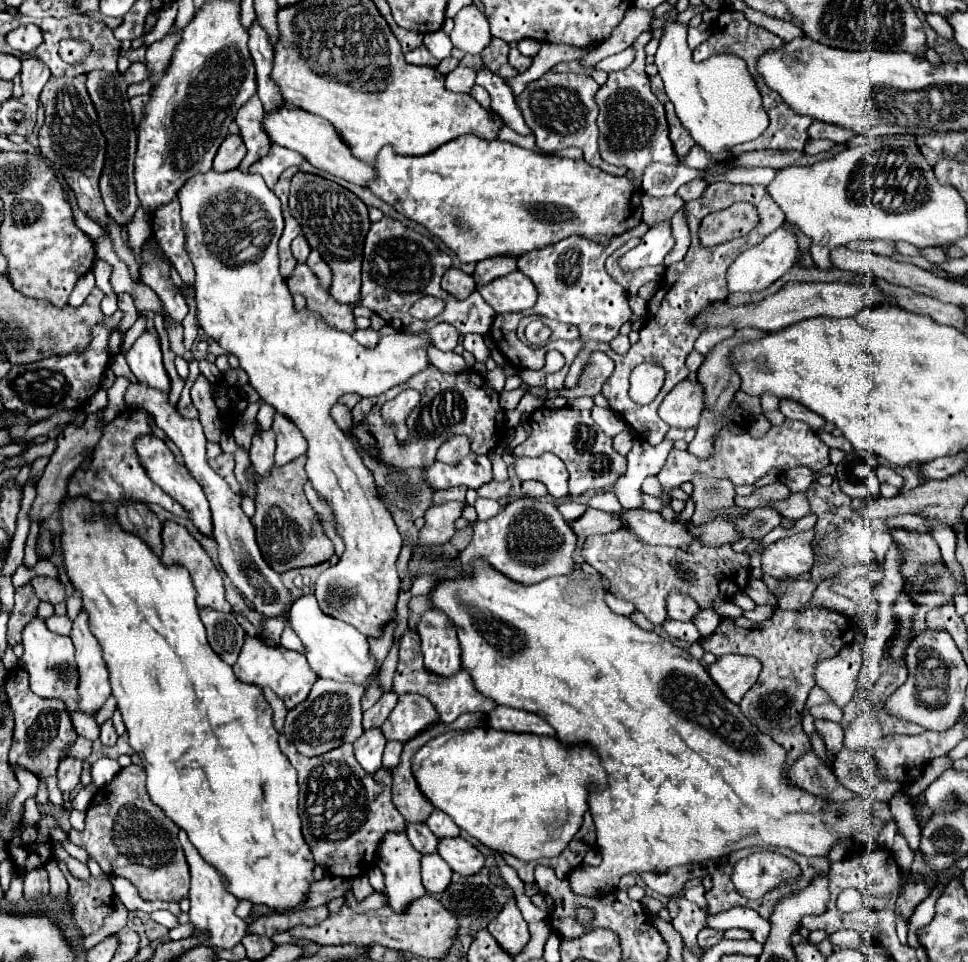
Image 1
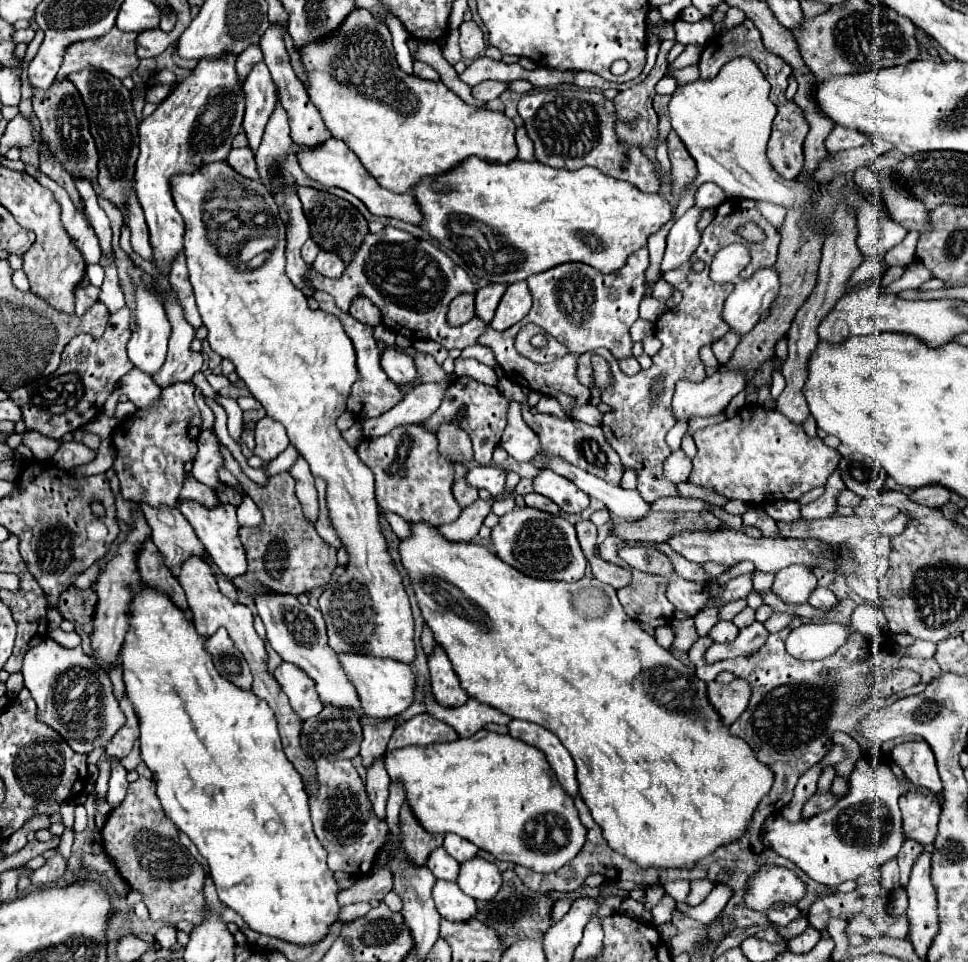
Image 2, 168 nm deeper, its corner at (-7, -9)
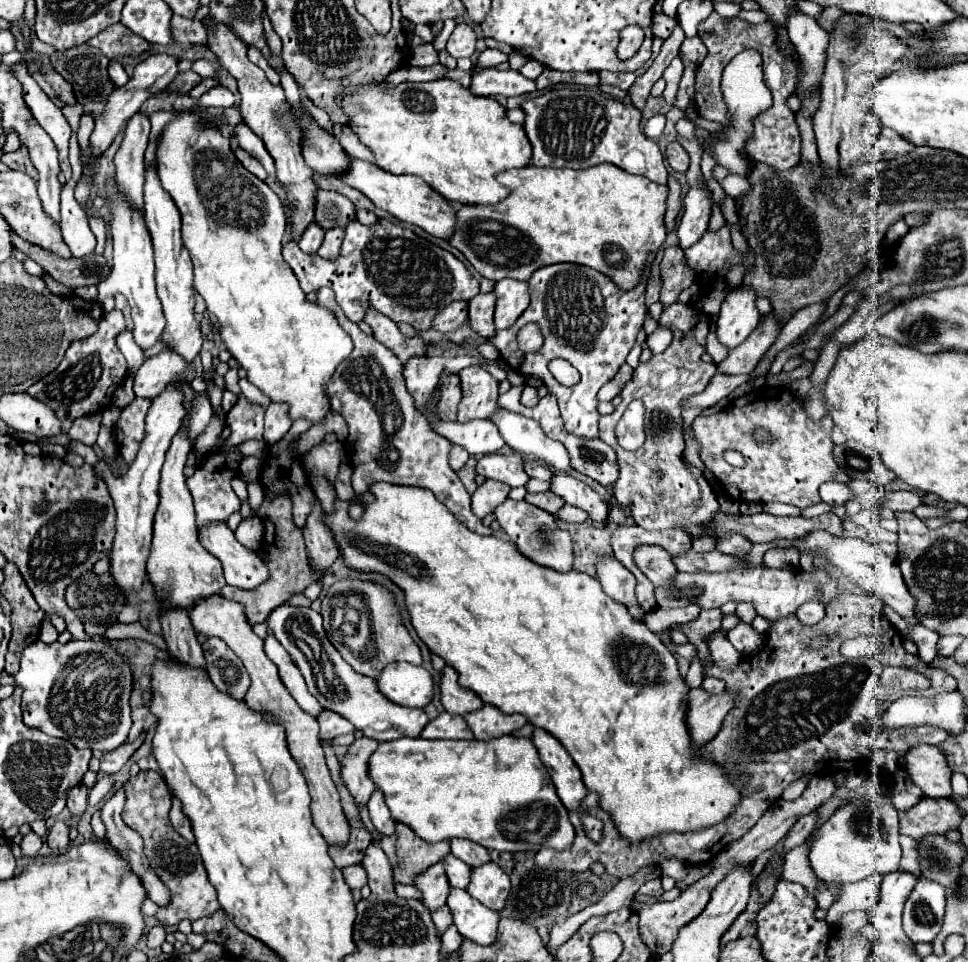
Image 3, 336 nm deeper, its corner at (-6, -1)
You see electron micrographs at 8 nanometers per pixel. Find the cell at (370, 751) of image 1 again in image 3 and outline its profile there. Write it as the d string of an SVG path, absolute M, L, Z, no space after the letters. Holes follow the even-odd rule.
M379 791L373 793L371 801L369 801L369 815L371 815L371 821L377 829L377 833L381 835L393 835L395 833L395 821L391 819L391 813L383 801L383 795Z

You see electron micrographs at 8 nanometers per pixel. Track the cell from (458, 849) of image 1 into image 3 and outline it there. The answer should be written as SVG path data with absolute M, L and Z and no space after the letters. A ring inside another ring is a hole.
M487 863L471 871L469 895L493 911L501 911L509 897L509 877L497 863Z

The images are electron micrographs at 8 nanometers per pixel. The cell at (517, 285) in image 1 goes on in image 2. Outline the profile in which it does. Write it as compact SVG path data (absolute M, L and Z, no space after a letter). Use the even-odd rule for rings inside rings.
M516 281L514 285L508 285L490 327L496 331L504 331L514 323L518 323L520 319L524 319L530 307L532 307L532 297L526 281Z

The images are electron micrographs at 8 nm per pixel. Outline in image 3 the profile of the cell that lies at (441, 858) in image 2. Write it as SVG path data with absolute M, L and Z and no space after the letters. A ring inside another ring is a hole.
M449 853L443 861L445 861L445 871L447 871L447 877L449 877L451 887L467 889L471 867L469 867L469 865L465 865L465 863L461 863L461 861L459 861L457 857L453 857L451 853Z

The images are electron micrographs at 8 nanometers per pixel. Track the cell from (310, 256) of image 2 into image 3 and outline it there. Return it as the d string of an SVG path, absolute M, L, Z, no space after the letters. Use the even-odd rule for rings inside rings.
M311 223L307 229L305 229L305 233L303 233L303 237L301 237L301 241L299 241L299 247L305 251L305 253L317 253L317 249L321 247L321 243L323 243L323 237L325 237L325 231L321 229L321 227L317 227L315 223Z

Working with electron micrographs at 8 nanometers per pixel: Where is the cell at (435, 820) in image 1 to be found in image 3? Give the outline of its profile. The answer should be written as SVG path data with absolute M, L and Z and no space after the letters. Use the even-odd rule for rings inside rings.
M451 839L451 853L465 861L469 867L479 867L479 865L485 865L491 861L489 857L489 851L473 841L467 841L467 839Z

